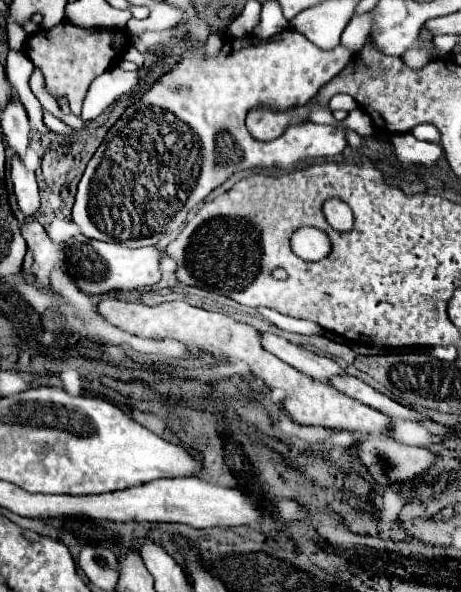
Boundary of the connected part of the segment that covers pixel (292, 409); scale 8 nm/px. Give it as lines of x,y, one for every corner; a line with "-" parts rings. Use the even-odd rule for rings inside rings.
117,298
103,300
99,304
99,312
107,322
129,334
143,338
177,338
187,344
197,344
207,354
213,356
225,354
233,360
237,358
247,362
251,366
251,372
259,380
263,380
269,388
285,392
285,400
283,400
285,410
291,414
295,422
305,426
325,426
325,428
337,428
337,430
349,430
353,434
361,434
361,440
357,442
357,456
363,460
363,464
379,484
395,484
395,482
411,480
417,474
423,474
435,462
435,456
429,450
407,446
387,438
383,434
383,430
391,424
387,416
341,394
333,386
313,380
311,376
305,376
293,366
285,364
283,360
279,360
261,346
261,338
253,326
241,324
227,314
207,312
187,302
165,302
157,306
145,306
141,302
127,302

